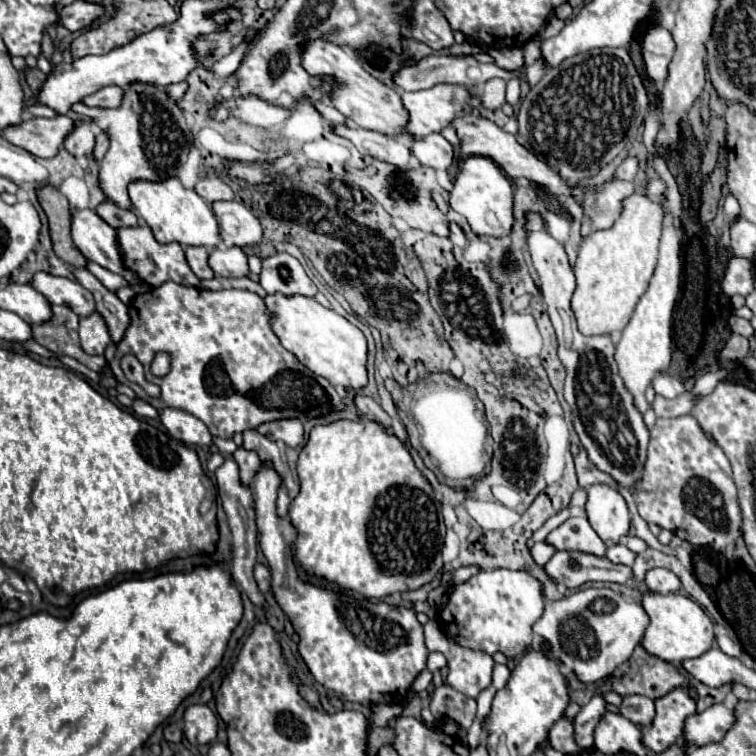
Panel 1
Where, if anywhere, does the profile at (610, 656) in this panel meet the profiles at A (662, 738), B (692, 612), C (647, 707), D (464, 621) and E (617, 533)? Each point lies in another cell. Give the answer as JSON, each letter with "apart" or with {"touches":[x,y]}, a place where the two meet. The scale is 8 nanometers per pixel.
{"A":"apart","B":{"touches":[648,622]},"C":"apart","D":{"touches":[538,619]},"E":"apart"}

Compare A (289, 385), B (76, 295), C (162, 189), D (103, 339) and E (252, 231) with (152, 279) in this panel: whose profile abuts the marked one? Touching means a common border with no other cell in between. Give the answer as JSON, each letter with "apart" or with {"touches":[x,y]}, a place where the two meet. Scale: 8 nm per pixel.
{"A":{"touches":[176,283]},"B":"apart","C":{"touches":[156,238]},"D":"apart","E":"apart"}

